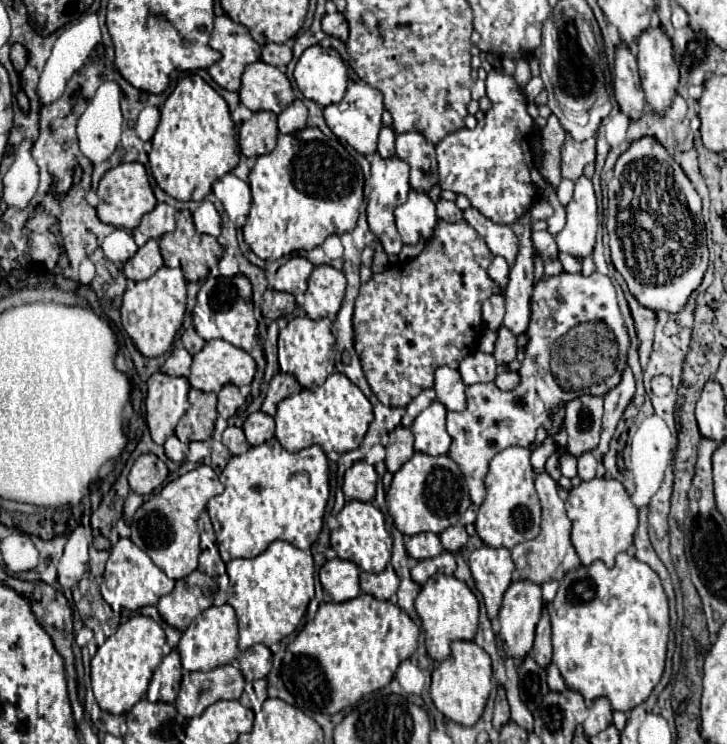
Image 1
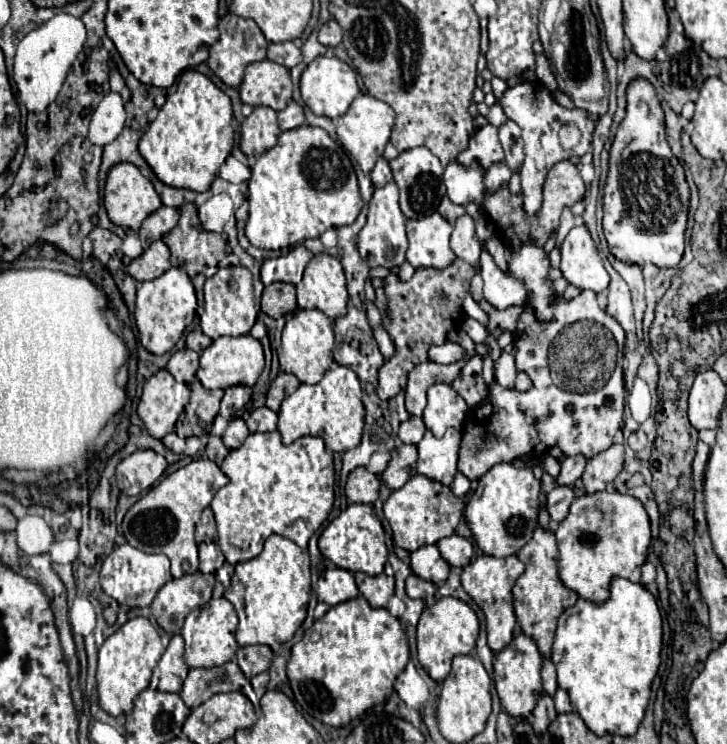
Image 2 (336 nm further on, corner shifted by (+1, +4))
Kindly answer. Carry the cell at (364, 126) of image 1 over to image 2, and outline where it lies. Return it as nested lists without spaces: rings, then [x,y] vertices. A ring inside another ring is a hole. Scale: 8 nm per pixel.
[[[360,93],[352,101],[348,111],[342,117],[338,117],[338,121],[336,121],[338,141],[358,161],[358,165],[362,167],[362,171],[366,175],[372,171],[376,159],[384,153],[384,147],[386,147],[386,143],[390,139],[392,127],[394,127],[394,109],[390,105],[386,105],[384,101],[368,95],[368,93]]]

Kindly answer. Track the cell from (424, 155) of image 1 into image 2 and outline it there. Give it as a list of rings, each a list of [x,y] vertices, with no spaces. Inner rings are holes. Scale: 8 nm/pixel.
[[[414,147],[408,151],[402,151],[396,159],[390,161],[392,173],[394,173],[394,181],[400,187],[400,209],[406,217],[422,217],[422,215],[430,215],[438,209],[444,193],[446,193],[446,185],[444,185],[444,167],[440,165],[438,157],[432,155],[426,147]]]

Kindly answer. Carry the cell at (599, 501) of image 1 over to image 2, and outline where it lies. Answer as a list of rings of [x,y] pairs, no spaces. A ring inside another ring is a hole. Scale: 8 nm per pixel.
[[[618,491],[586,493],[570,505],[568,517],[558,525],[556,531],[560,551],[560,579],[566,587],[576,591],[580,597],[594,603],[608,599],[608,585],[614,575],[630,581],[640,581],[640,567],[646,561],[650,545],[650,523],[644,505]]]

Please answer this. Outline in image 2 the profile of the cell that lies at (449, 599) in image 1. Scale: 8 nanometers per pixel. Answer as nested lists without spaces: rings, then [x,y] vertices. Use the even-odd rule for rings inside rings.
[[[440,597],[432,607],[426,607],[418,621],[418,661],[434,681],[444,681],[450,673],[452,657],[472,653],[478,639],[478,617],[470,605],[456,597]]]

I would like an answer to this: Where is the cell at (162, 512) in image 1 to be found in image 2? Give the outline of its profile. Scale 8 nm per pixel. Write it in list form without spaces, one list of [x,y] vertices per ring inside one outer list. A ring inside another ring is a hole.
[[[196,459],[176,473],[164,477],[148,489],[126,513],[122,531],[126,541],[146,553],[162,553],[172,563],[172,577],[184,577],[198,571],[198,545],[194,541],[194,527],[200,513],[210,505],[214,493],[228,483],[228,477],[210,459]]]

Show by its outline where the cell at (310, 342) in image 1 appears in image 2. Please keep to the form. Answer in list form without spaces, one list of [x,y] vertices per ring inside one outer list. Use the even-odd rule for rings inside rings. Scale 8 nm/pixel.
[[[300,309],[292,317],[288,317],[286,327],[282,331],[282,351],[278,353],[280,369],[284,373],[296,375],[302,383],[318,383],[322,375],[330,369],[334,363],[332,351],[334,351],[334,331],[330,331],[332,321],[322,315],[322,311],[314,309]]]

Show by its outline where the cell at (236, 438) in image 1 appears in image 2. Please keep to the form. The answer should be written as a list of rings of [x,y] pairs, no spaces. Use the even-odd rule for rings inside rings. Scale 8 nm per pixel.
[[[232,419],[232,421],[228,423],[226,433],[222,435],[222,441],[224,441],[224,445],[226,445],[228,449],[238,449],[248,435],[250,435],[250,433],[248,433],[246,423],[244,423],[242,419]]]

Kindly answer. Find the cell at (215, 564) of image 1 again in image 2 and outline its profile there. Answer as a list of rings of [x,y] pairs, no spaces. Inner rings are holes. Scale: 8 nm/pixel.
[[[214,541],[200,543],[198,553],[200,553],[200,571],[202,573],[216,573],[224,565],[224,555]]]

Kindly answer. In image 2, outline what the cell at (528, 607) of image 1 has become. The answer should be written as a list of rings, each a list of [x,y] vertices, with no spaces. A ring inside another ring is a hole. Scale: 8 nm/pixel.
[[[520,627],[514,629],[514,637],[506,649],[494,655],[494,685],[498,697],[502,701],[502,709],[518,719],[518,715],[530,715],[538,695],[542,695],[542,681],[540,681],[540,667],[542,655],[530,635],[524,635]]]

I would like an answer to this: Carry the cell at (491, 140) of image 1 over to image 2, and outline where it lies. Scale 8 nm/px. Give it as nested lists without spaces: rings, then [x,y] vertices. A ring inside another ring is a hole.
[[[486,125],[478,129],[468,143],[468,149],[464,149],[458,157],[456,163],[470,167],[472,163],[478,163],[482,173],[486,173],[494,163],[504,163],[504,151],[498,139],[498,129],[494,125]]]

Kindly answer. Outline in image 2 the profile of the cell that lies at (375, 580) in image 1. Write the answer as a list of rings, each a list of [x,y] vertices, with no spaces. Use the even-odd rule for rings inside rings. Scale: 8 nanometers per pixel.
[[[356,573],[356,585],[360,589],[360,595],[366,597],[366,601],[372,607],[386,607],[388,599],[394,593],[394,577],[380,573],[376,577],[370,577],[366,573]]]

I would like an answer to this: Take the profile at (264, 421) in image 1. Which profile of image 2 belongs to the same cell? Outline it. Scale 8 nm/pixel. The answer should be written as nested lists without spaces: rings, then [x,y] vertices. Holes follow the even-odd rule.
[[[260,407],[254,409],[248,415],[248,429],[250,433],[264,433],[264,431],[274,431],[276,423],[278,423],[278,415],[274,411],[270,411],[268,407]]]

